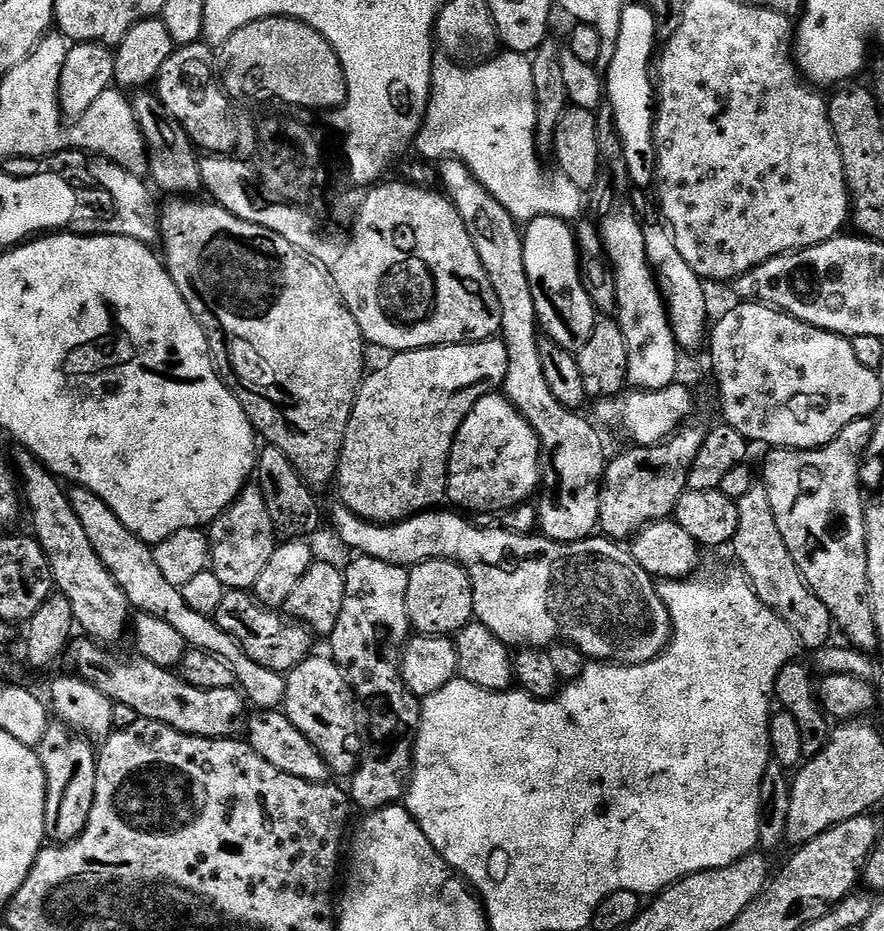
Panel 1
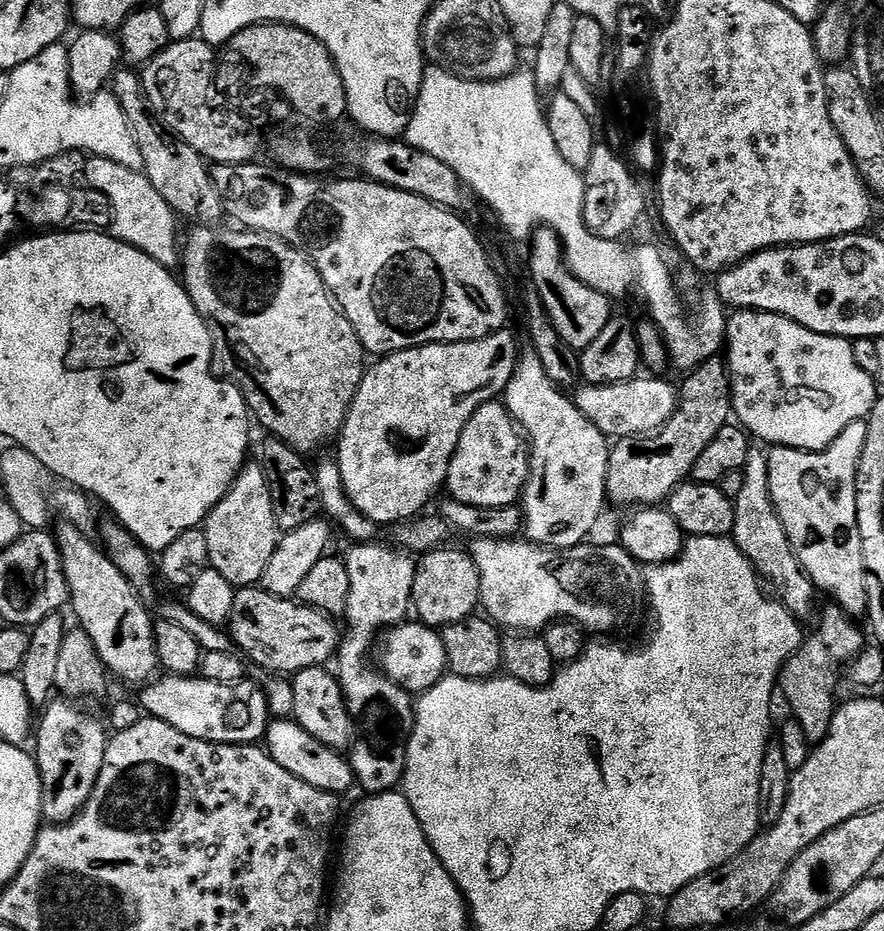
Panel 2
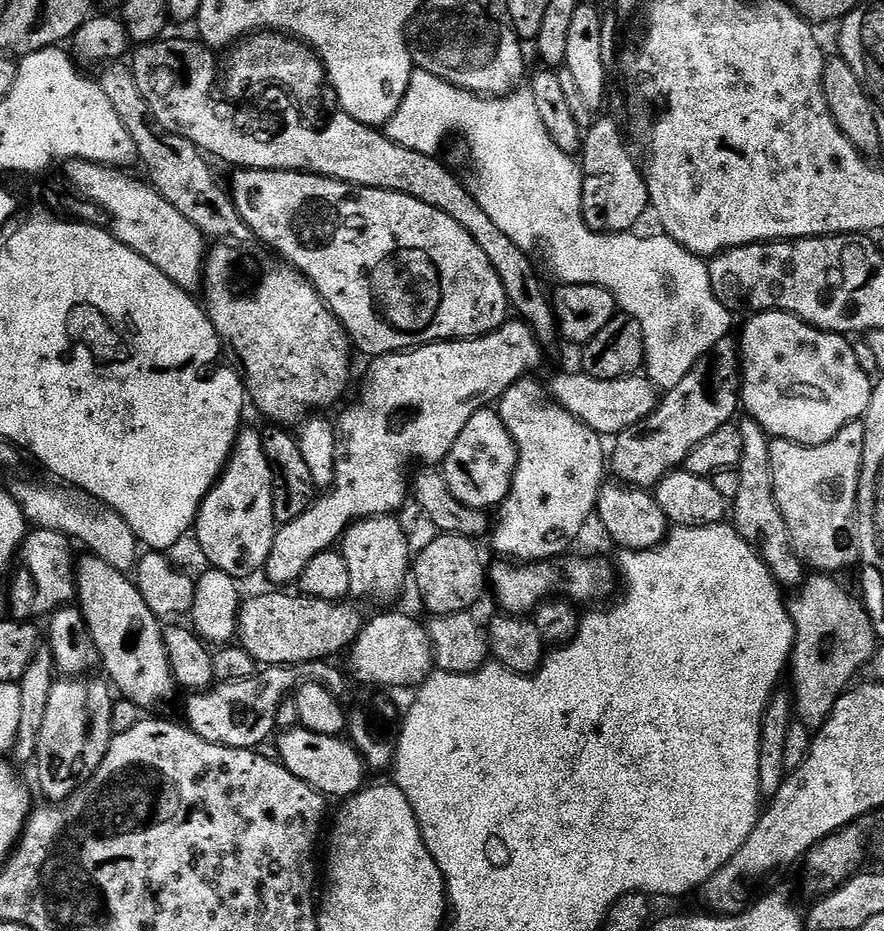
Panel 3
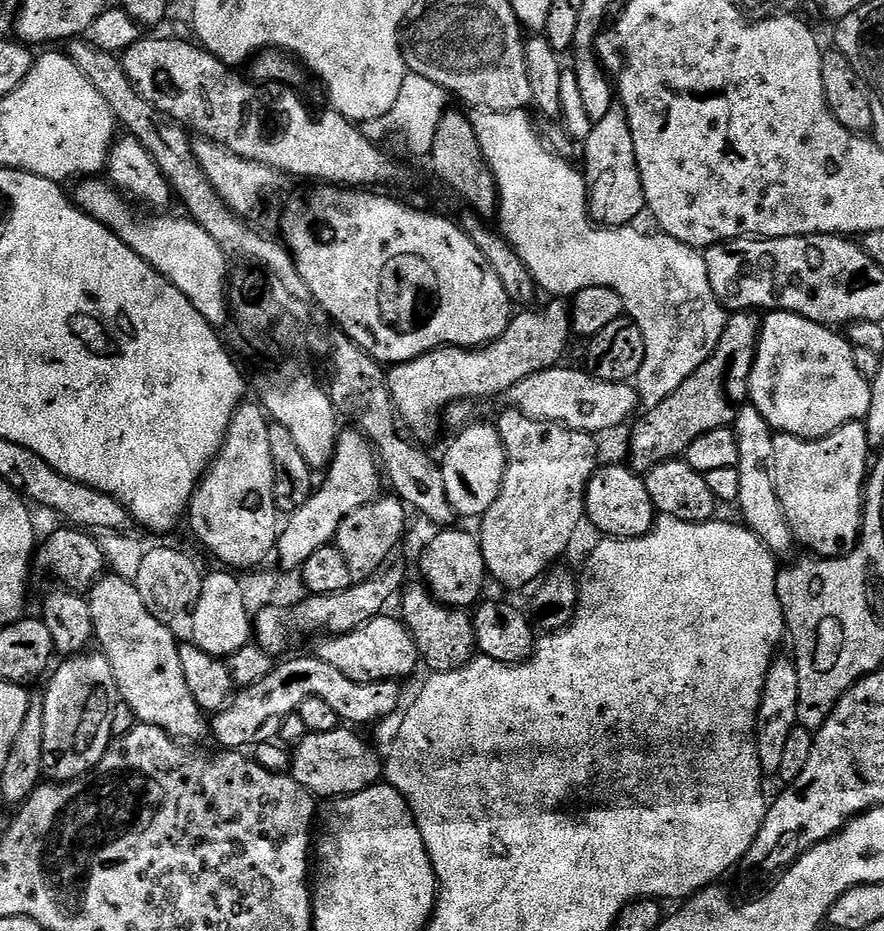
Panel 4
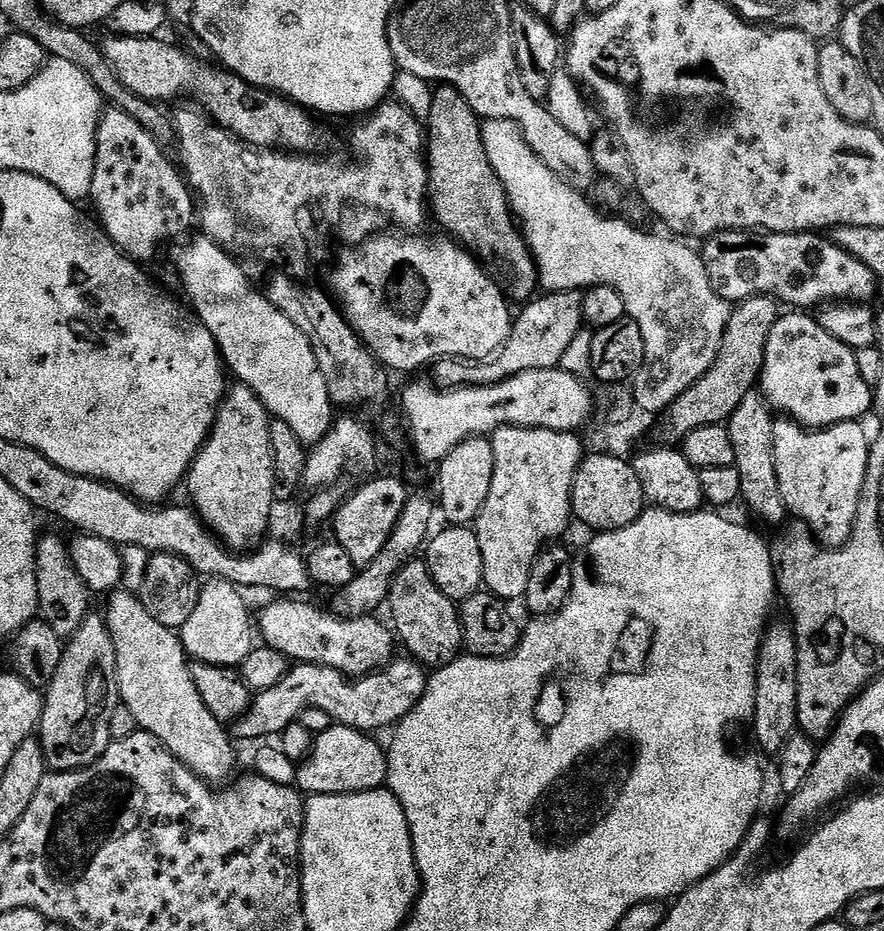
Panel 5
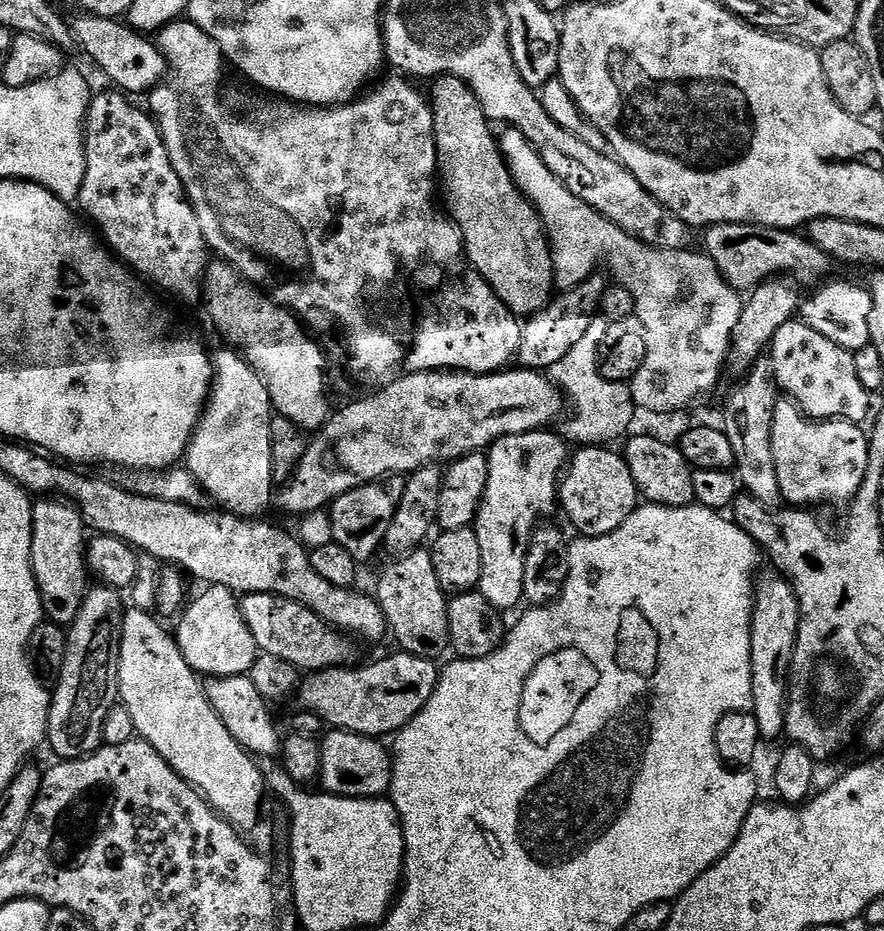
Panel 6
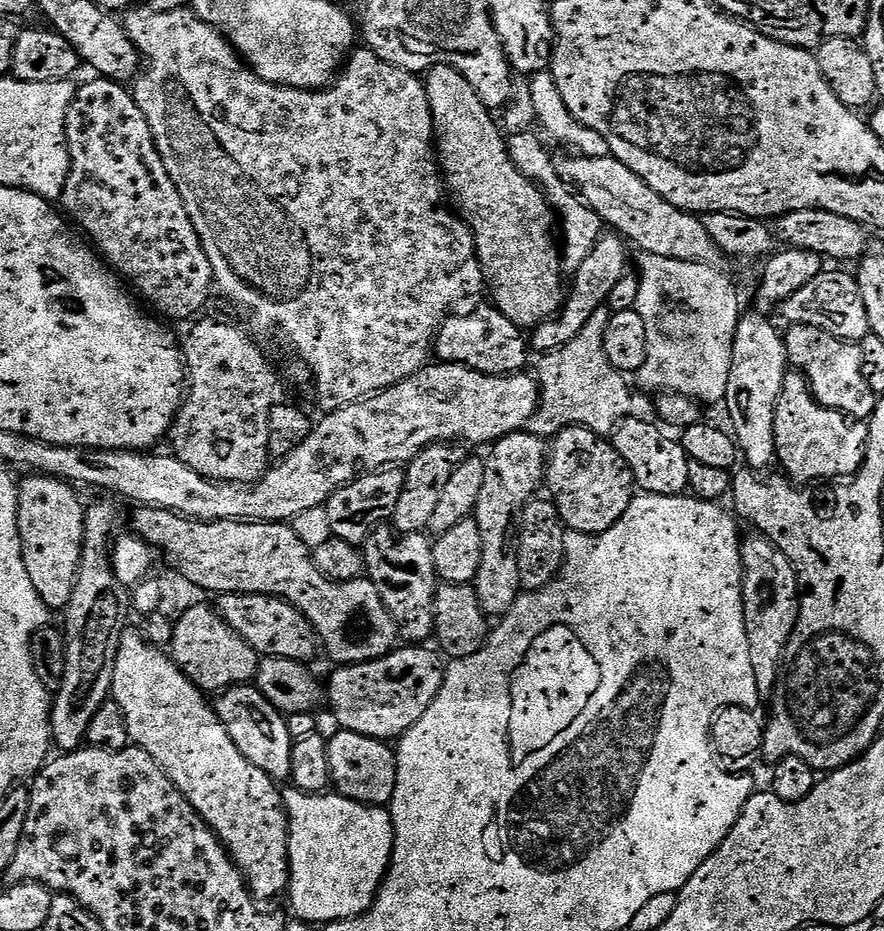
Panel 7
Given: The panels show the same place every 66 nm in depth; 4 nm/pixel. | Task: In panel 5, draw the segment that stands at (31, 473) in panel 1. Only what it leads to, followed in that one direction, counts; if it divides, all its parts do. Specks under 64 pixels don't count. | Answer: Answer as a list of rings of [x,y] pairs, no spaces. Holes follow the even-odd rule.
[[[117,590],[107,597],[108,633],[114,642],[116,651],[116,681],[120,691],[120,699],[134,714],[137,729],[149,732],[164,749],[174,758],[178,758],[201,780],[216,786],[236,768],[236,752],[232,749],[233,737],[229,729],[221,724],[210,710],[206,710],[206,702],[202,702],[202,694],[198,694],[198,686],[194,686],[190,657],[184,650],[184,644],[173,629],[167,628],[146,612],[139,595]]]

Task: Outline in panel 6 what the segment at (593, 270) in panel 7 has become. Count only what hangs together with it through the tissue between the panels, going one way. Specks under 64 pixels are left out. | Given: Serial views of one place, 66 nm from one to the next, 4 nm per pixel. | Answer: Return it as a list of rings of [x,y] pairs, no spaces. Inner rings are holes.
[[[597,274],[577,288],[561,291],[542,311],[525,319],[520,330],[519,363],[524,363],[521,365],[528,370],[551,370],[554,362],[562,362],[562,358],[566,358],[566,354],[570,354],[574,345],[586,335],[586,330],[590,330],[590,322],[598,319],[600,303],[609,286],[609,281]]]

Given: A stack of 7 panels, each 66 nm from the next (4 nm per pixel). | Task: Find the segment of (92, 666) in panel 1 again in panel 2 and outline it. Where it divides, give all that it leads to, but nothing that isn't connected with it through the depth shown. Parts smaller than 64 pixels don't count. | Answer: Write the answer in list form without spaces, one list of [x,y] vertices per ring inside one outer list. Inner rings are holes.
[[[164,674],[153,679],[141,692],[144,693],[138,696],[138,703],[151,719],[166,722],[170,726],[174,726],[174,730],[182,730],[182,734],[186,734],[190,738],[198,738],[202,742],[256,744],[265,739],[270,723],[268,696],[265,695],[263,687],[259,683],[256,685],[251,678],[242,679],[237,684],[227,684],[226,682],[206,680],[199,674],[194,676]]]

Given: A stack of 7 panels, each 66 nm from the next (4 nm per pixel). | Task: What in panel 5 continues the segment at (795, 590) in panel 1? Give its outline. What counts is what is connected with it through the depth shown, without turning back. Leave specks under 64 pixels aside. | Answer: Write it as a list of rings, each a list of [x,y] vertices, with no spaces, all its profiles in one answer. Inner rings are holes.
[[[756,390],[742,398],[738,410],[734,410],[734,414],[726,421],[730,442],[734,442],[736,469],[742,478],[740,495],[743,503],[748,503],[749,510],[761,516],[766,523],[780,526],[785,523],[789,510],[782,502],[782,490],[778,490],[778,470],[774,470],[775,425],[773,409],[768,407],[767,400]]]

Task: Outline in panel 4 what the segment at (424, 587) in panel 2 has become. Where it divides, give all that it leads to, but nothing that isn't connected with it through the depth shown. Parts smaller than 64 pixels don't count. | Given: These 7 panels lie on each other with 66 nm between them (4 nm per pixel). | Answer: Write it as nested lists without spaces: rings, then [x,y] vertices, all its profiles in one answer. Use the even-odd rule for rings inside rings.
[[[448,526],[437,532],[440,533],[425,546],[420,556],[423,583],[431,592],[432,599],[440,604],[448,608],[471,609],[485,595],[484,580],[489,579],[479,535],[475,531],[463,532],[460,526]]]

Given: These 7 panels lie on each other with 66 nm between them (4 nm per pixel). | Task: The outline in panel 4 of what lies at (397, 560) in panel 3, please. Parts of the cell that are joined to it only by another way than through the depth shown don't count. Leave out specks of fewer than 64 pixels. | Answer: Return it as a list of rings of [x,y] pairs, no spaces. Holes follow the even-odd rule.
[[[384,494],[366,506],[358,506],[358,510],[351,512],[336,528],[334,547],[342,550],[342,558],[346,558],[346,566],[350,566],[353,577],[372,576],[393,559],[392,551],[399,546],[404,532],[404,512],[406,505],[399,496]]]

